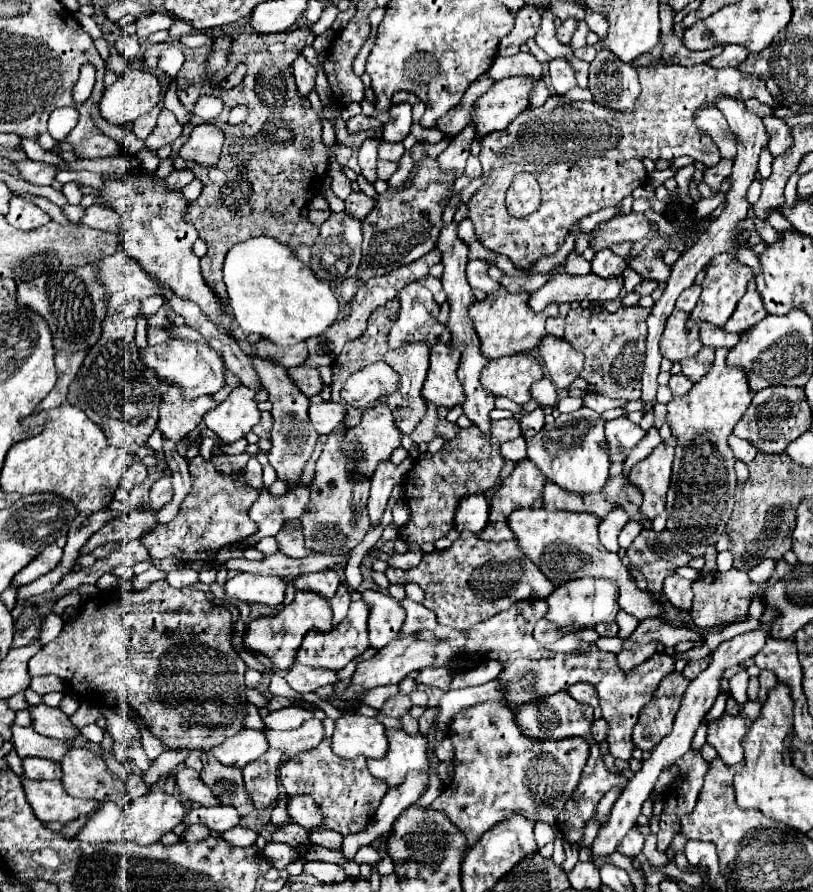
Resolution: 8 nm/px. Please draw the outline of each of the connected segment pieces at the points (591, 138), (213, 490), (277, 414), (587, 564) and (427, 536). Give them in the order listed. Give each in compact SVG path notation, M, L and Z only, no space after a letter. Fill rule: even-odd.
M656 62L648 68L638 70L638 76L642 82L642 96L636 102L636 110L630 114L606 110L592 102L566 102L554 94L542 106L526 108L526 112L522 112L502 132L492 132L482 138L478 158L482 162L484 184L480 186L480 190L474 192L474 196L468 202L468 218L474 222L474 230L488 250L510 258L512 264L518 268L530 268L540 258L554 256L558 252L558 248L564 244L568 228L578 218L608 206L616 206L622 198L630 196L636 186L644 186L646 184L646 168L642 164L644 158L672 160L680 156L692 156L696 162L702 162L704 166L718 164L722 156L714 140L710 140L708 134L698 132L698 128L694 128L694 112L702 104L714 104L716 96L738 96L740 100L756 98L760 102L770 104L772 108L778 108L778 100L770 96L770 92L764 88L766 84L758 80L758 76L738 72L736 68L714 70L706 64L696 64L686 68L686 66L666 66L662 62ZM518 172L534 174L542 190L542 202L538 210L528 214L524 220L510 216L504 204L504 194Z
M202 456L190 460L188 466L192 476L192 492L186 496L178 516L170 524L158 524L150 534L142 538L142 544L152 558L176 556L184 562L214 560L216 550L242 542L244 538L258 532L258 526L248 516L248 510L256 502L260 490L236 482L234 476L218 474L214 466Z
M238 342L240 348L252 358L254 368L262 380L262 386L268 390L268 400L272 402L272 416L274 416L274 428L272 428L272 450L268 452L268 460L272 464L272 468L276 470L280 480L288 482L288 490L300 486L300 478L304 472L306 462L310 460L316 440L318 440L318 432L314 432L314 426L310 424L308 418L308 398L296 388L296 384L292 384L292 380L286 374L286 368L278 366L278 364L270 364L270 360L258 360L252 356L252 344L246 342Z
M520 508L508 516L510 530L516 536L516 542L524 556L528 556L534 566L554 584L560 586L574 578L610 578L616 582L620 590L620 608L628 614L644 620L648 616L660 616L662 604L650 598L646 592L636 588L636 582L630 580L630 570L620 562L618 554L606 552L598 540L598 524L600 520L594 514L578 514L578 512L548 512L544 508Z
M510 420L492 422L492 438L486 440L478 426L464 428L458 440L450 440L436 454L422 454L416 462L408 478L404 480L404 494L410 508L410 522L400 528L400 538L406 542L436 542L444 538L448 530L454 528L454 512L462 496L470 492L486 492L494 488L500 468L504 466L504 458L500 456L500 444L506 440L514 440L522 436L520 424Z

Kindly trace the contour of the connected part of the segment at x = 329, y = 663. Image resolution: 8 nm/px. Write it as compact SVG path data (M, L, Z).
M358 600L358 602L352 602L350 604L350 610L348 610L348 616L338 624L338 628L334 628L332 632L328 634L318 634L318 632L310 632L302 646L300 646L300 652L298 652L298 662L300 664L306 664L306 666L312 666L312 668L326 668L326 670L340 670L344 668L352 658L364 654L364 650L368 648L368 628L366 628L366 622L368 622L368 606Z

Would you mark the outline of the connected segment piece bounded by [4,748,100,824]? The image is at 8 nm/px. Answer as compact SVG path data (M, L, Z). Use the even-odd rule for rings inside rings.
M14 748L6 754L4 760L20 776L26 798L38 820L66 824L80 816L90 816L98 810L100 804L94 800L78 800L68 796L60 780L42 780L42 782L26 780L22 774L22 758L14 752Z

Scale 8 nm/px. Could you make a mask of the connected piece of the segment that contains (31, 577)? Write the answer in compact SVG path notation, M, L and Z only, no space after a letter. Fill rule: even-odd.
M56 544L46 546L40 556L36 556L26 568L22 568L22 572L18 572L18 576L14 576L10 586L18 588L18 586L24 586L24 584L30 584L30 582L38 580L40 576L54 570L58 566L60 558L62 558L62 548L58 548Z

